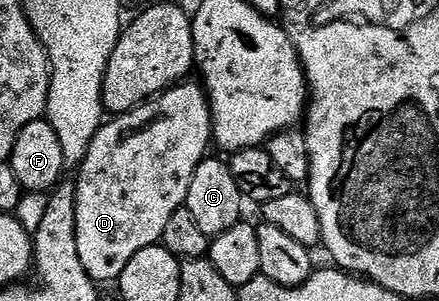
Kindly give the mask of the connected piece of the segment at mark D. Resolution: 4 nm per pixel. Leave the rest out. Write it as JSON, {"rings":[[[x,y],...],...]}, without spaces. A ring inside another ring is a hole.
{"rings":[[[180,82],[174,88],[168,88],[167,91],[156,96],[155,99],[142,104],[141,107],[108,119],[93,138],[83,163],[78,165],[79,180],[74,181],[75,197],[77,198],[77,254],[81,258],[81,266],[85,266],[85,270],[91,275],[92,280],[96,282],[102,282],[102,280],[118,281],[121,270],[125,270],[125,266],[129,266],[129,258],[133,258],[133,254],[137,254],[137,250],[145,250],[150,244],[157,244],[162,241],[165,234],[165,225],[168,224],[169,218],[173,218],[173,214],[177,214],[177,210],[186,205],[189,182],[193,182],[193,174],[197,170],[197,166],[203,160],[208,159],[209,152],[207,152],[207,147],[212,147],[213,144],[211,135],[211,101],[207,99],[202,83],[187,83],[191,82]]]}

